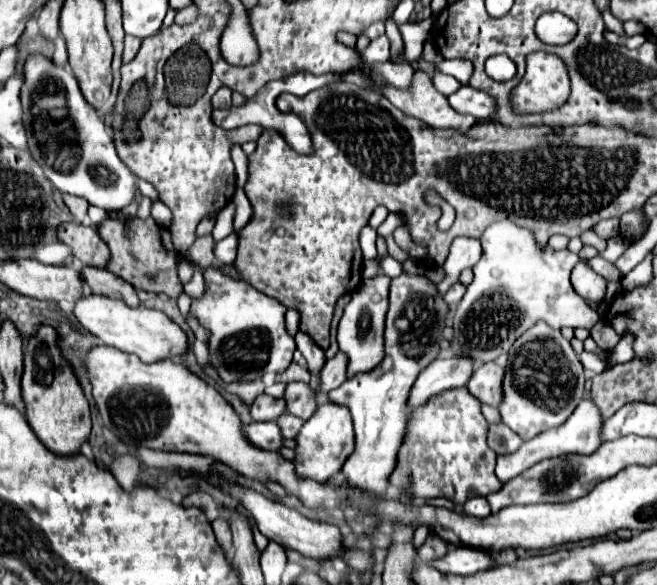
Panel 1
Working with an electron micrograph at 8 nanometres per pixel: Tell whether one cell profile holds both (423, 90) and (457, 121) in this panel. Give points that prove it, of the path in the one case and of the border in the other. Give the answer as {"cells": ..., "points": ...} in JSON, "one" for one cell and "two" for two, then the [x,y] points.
{"cells":"one","points":[[439,120]]}

